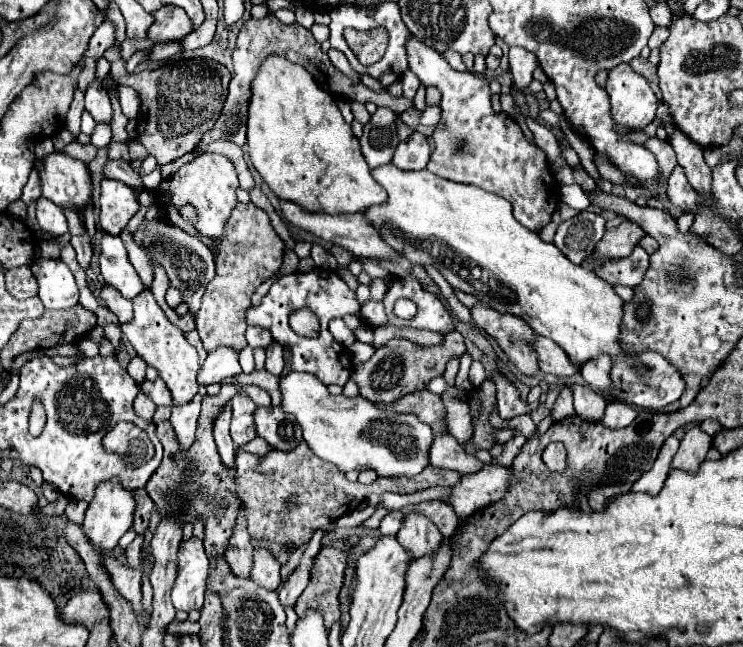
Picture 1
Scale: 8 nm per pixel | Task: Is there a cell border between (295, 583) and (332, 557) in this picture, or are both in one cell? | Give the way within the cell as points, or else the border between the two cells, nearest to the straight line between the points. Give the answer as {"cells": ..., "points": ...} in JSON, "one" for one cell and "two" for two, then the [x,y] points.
{"cells":"two","points":[[294,607],[296,600],[298,600],[300,594],[304,592],[309,584],[313,561],[323,545]]}

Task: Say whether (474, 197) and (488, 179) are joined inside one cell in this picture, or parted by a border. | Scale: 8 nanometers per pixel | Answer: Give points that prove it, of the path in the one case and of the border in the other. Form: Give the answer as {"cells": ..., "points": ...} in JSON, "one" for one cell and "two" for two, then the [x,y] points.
{"cells":"two","points":[[440,178],[451,180],[455,183],[473,184],[488,192],[497,194],[510,202],[513,213]]}

